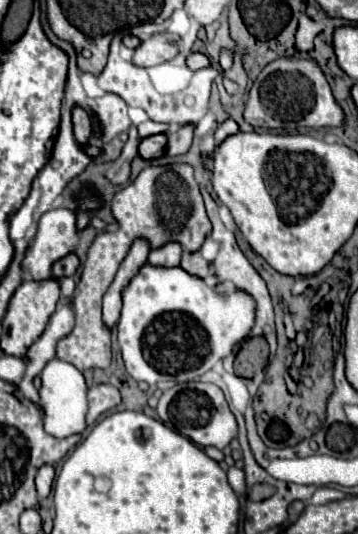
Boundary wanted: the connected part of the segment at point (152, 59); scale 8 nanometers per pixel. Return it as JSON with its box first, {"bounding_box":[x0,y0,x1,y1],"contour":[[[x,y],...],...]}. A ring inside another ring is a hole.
{"bounding_box":[133,33,179,67],"contour":[[[157,33],[135,49],[133,63],[139,67],[153,67],[173,59],[177,53],[179,53],[179,35]]]}

